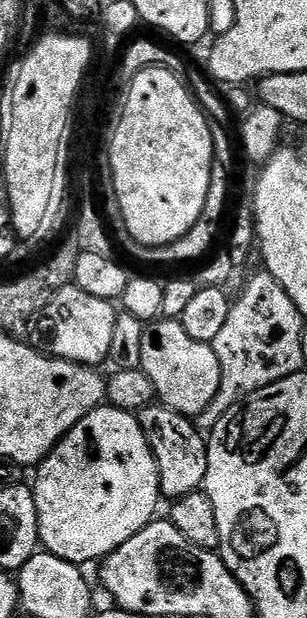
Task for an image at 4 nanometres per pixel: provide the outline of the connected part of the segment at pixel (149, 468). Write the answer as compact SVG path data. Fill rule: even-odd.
M107 404L91 410L69 430L40 463L35 474L32 495L36 497L38 508L40 546L67 562L85 564L102 560L150 525L157 517L156 505L162 502L158 464L142 432L139 417L131 410L119 410Z

